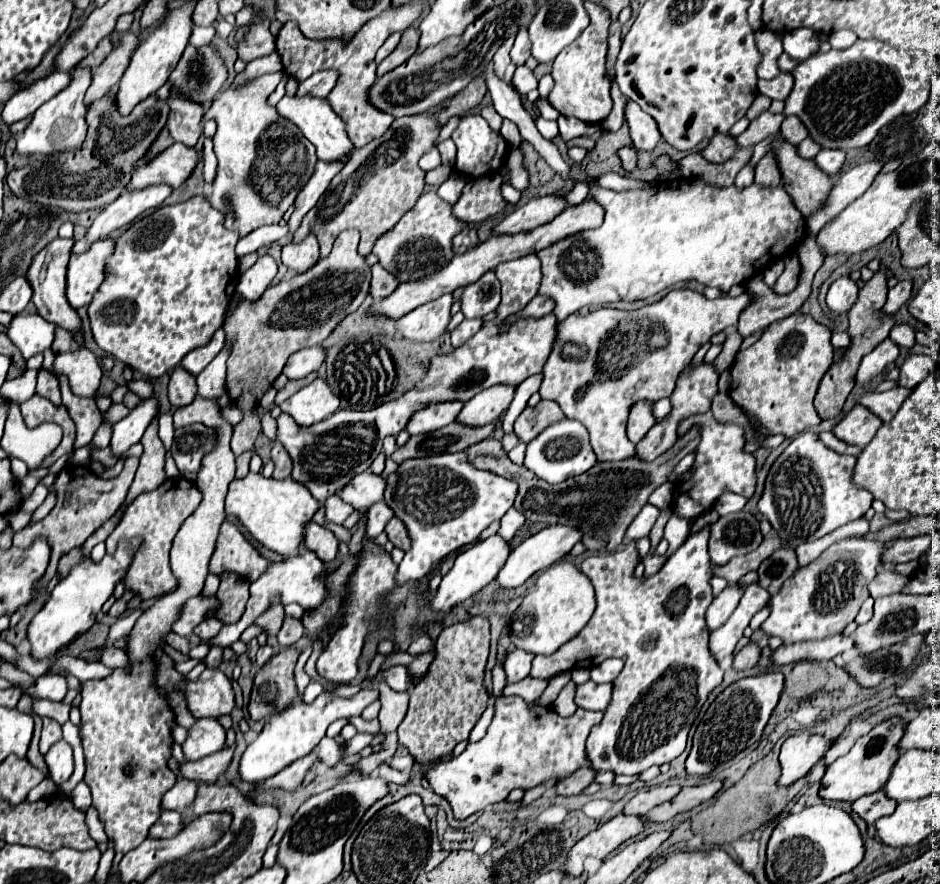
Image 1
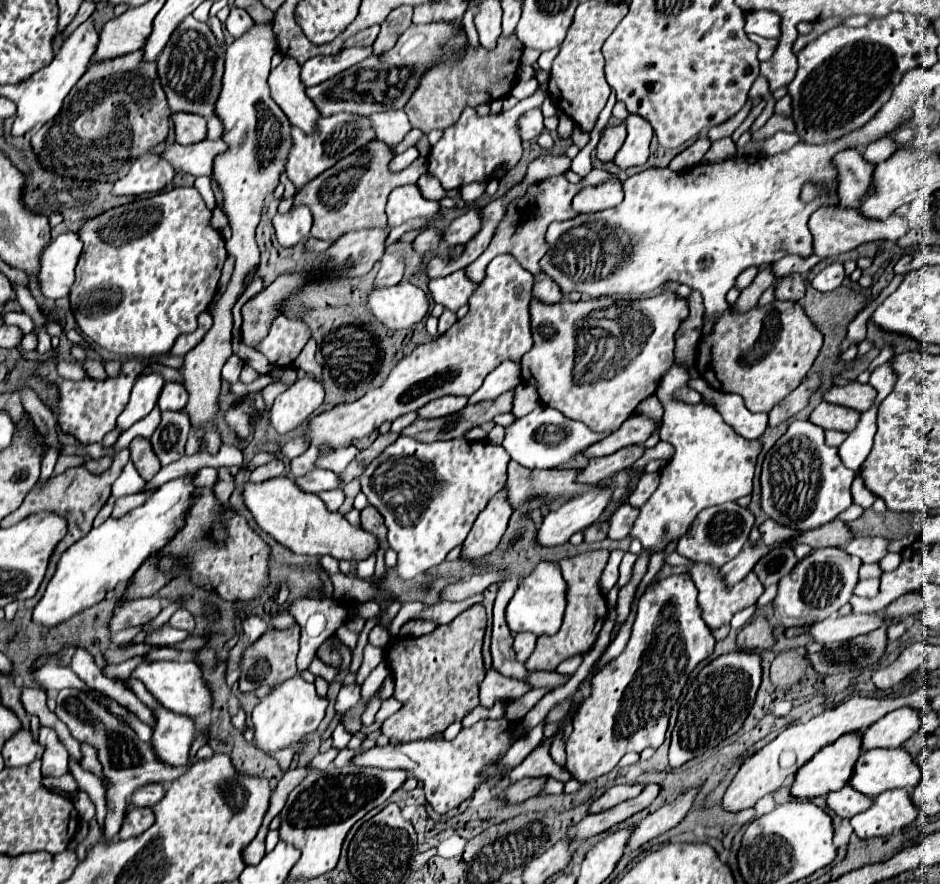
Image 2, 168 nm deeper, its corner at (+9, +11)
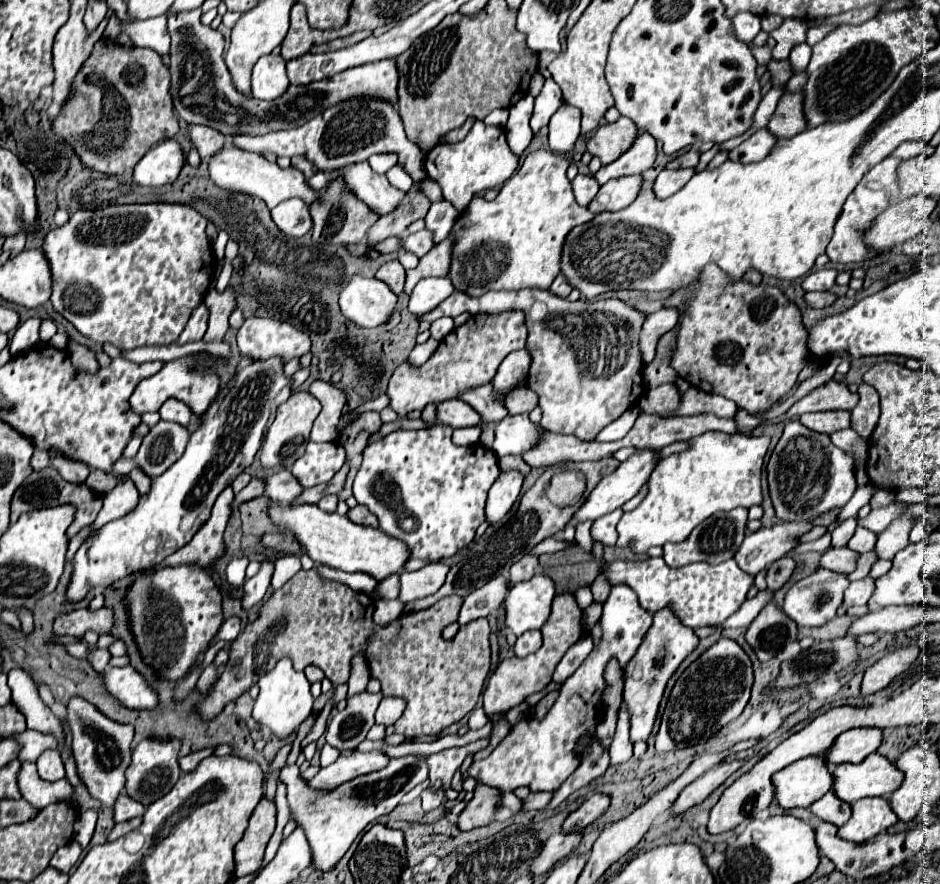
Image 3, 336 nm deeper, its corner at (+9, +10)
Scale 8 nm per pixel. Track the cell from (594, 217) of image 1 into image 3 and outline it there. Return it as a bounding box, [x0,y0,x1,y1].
[589,176,641,214]

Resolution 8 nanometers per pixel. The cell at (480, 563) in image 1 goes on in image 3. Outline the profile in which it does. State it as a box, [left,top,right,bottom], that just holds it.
[485,472,523,524]

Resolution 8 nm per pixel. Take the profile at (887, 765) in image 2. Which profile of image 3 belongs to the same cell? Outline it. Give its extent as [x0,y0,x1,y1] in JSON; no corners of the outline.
[833,754,905,802]

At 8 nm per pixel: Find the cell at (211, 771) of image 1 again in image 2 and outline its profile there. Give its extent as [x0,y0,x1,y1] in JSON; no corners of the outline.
[55,689,189,841]

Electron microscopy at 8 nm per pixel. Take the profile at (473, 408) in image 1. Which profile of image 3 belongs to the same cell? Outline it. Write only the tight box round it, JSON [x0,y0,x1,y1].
[493,348,531,392]

